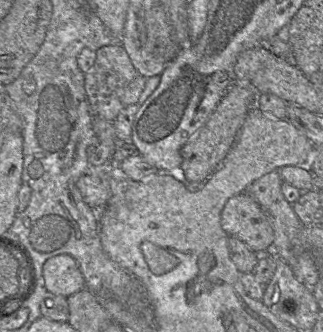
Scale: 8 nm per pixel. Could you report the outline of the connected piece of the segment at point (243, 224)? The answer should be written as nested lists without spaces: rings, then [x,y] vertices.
[[[247,191],[228,199],[221,213],[221,226],[229,236],[238,238],[257,254],[272,251],[271,222]]]

